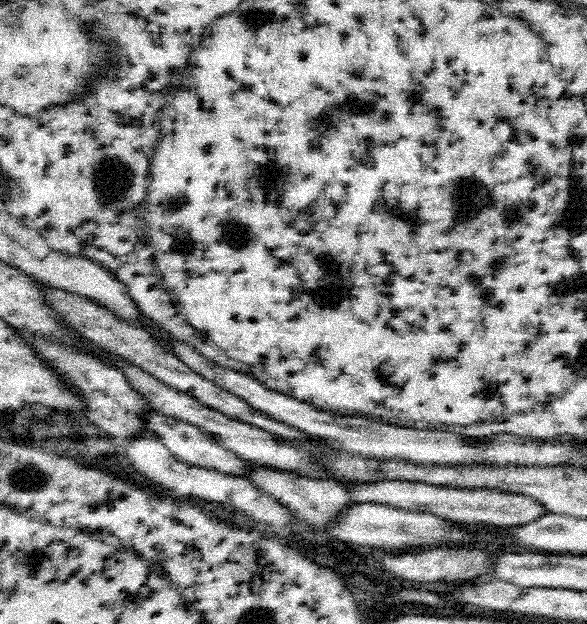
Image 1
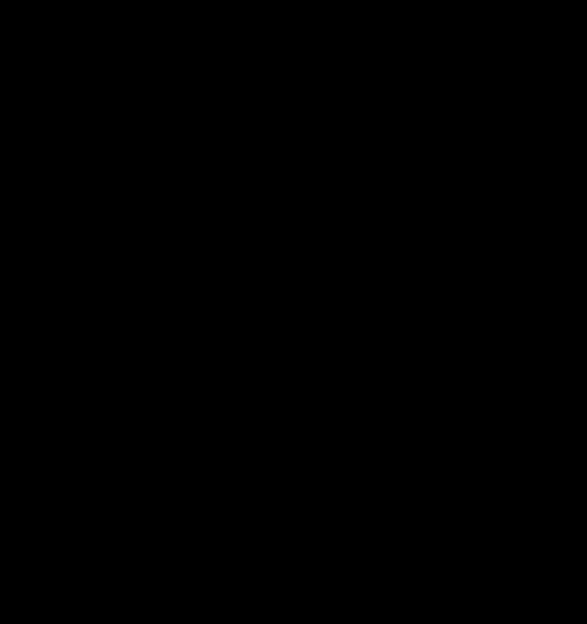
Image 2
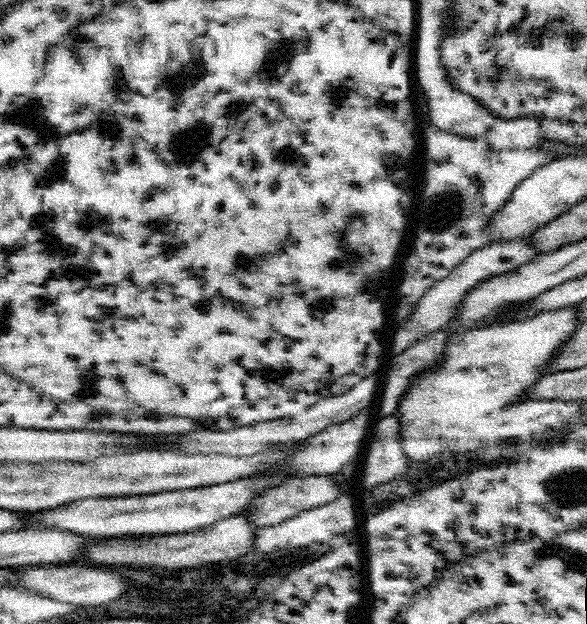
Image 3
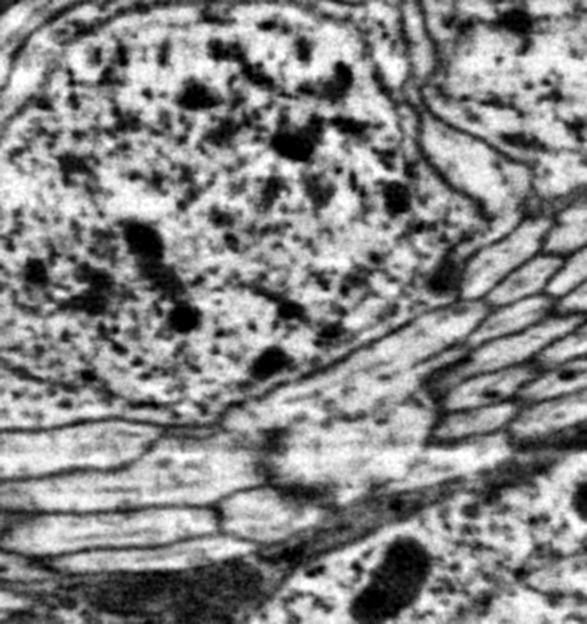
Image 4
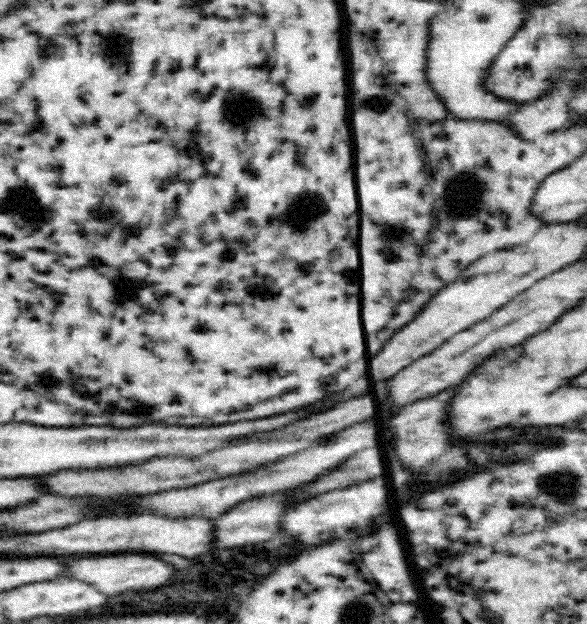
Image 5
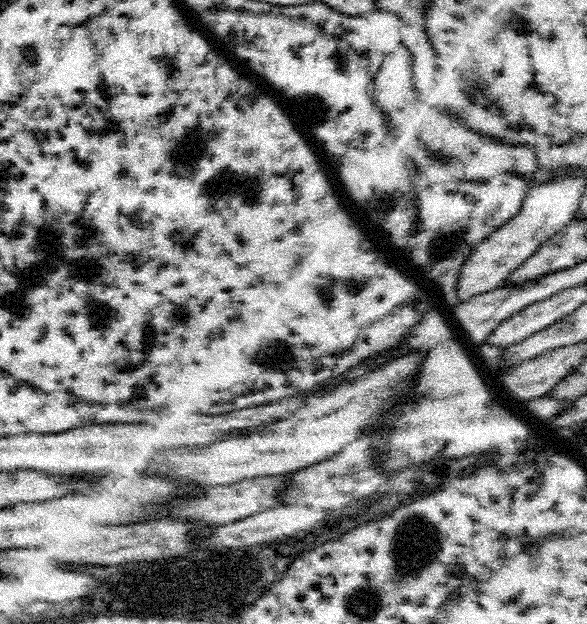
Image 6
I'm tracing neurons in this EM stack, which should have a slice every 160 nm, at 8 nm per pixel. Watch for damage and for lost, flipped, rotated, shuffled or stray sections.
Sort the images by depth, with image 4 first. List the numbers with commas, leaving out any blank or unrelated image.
4, 6, 3, 5, 1

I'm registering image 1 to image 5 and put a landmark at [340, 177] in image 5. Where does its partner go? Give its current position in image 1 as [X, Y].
[259, 179]

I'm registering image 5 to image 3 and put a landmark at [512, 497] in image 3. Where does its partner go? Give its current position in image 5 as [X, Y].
[514, 500]

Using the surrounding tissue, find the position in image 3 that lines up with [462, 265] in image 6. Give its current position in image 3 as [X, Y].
[450, 252]

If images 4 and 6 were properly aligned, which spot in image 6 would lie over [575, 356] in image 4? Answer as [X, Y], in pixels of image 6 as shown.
[561, 369]

